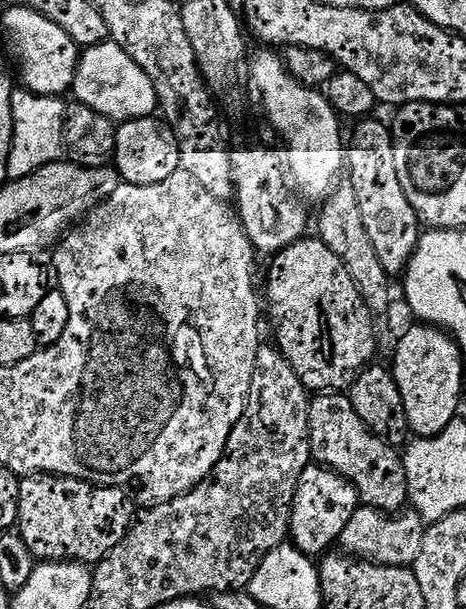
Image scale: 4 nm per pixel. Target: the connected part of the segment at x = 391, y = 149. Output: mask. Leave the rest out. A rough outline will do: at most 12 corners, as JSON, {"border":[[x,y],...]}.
{"border":[[377,118],[357,124],[354,173],[368,237],[387,272],[405,272],[420,220]]}

